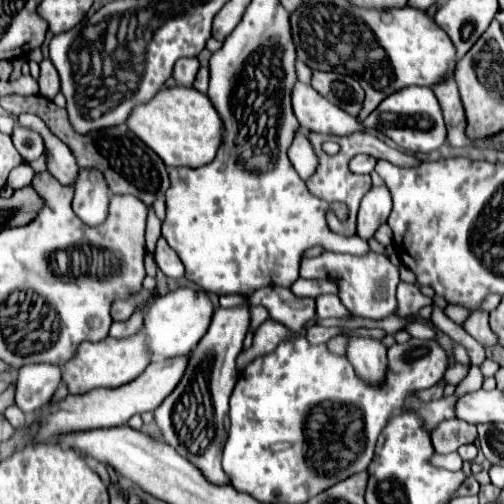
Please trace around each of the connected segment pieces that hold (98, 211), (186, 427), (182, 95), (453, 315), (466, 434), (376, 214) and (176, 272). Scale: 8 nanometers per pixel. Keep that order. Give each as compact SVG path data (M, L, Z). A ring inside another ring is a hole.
M82 168L80 170L80 180L76 180L76 190L74 190L74 200L72 200L74 214L86 226L100 226L108 218L108 202L110 202L110 194L108 194L108 186L106 186L104 176L96 170Z
M218 308L212 316L212 324L206 336L188 354L184 376L154 412L162 440L172 444L180 452L180 456L196 464L214 484L228 482L228 476L222 472L220 460L222 446L228 436L228 398L238 380L236 358L242 352L248 324L248 308Z
M184 86L162 88L148 104L134 108L128 126L164 160L166 166L188 168L200 168L210 164L220 148L224 134L224 124L208 96L198 92L196 88Z
M448 304L448 306L444 308L444 312L446 312L446 316L448 316L452 322L456 322L458 326L464 326L466 318L470 316L470 310L468 310L468 308L462 308L462 306L456 306L456 304Z
M460 418L444 420L442 424L438 424L432 430L432 446L434 446L434 450L438 454L456 452L458 446L472 444L472 442L476 442L476 438L478 438L476 426L474 424L466 424Z
M386 186L372 188L362 198L362 204L360 204L360 210L358 210L356 234L362 240L370 240L376 234L376 230L388 220L390 210L392 210L392 198L390 198L388 188Z
M164 238L158 240L156 244L156 252L154 252L154 260L158 264L158 268L168 276L168 278L184 278L184 264L180 262L178 254L166 244Z

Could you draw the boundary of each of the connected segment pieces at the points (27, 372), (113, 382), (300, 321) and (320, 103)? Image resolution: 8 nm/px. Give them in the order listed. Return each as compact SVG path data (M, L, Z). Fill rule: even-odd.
M28 364L18 370L14 404L32 416L44 408L60 384L60 368L54 364Z
M134 334L124 340L104 338L100 342L82 342L76 354L62 366L62 382L70 394L86 394L94 388L116 388L132 382L150 364L148 352L144 352L144 334Z
M260 288L248 300L252 306L264 306L270 318L284 324L290 332L300 332L316 314L314 298L298 298L288 288Z
M296 82L292 90L292 108L300 126L308 128L310 132L334 136L350 136L354 132L364 132L364 124L360 120L350 116L336 104L330 104L330 100L318 94L312 86L300 82Z

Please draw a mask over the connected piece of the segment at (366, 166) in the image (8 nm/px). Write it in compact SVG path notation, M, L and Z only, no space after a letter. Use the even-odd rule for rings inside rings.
M358 154L350 160L350 170L354 174L370 174L374 168L376 168L376 158L374 156L368 156L368 154Z

